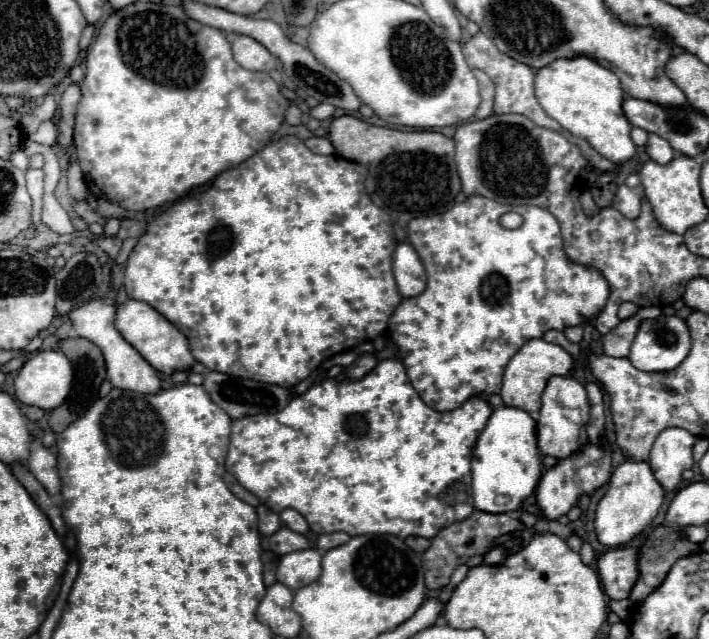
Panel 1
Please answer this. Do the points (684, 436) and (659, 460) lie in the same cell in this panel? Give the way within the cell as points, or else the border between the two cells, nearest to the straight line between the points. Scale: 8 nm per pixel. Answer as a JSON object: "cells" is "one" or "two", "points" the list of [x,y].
{"cells":"one","points":[[659,442]]}

